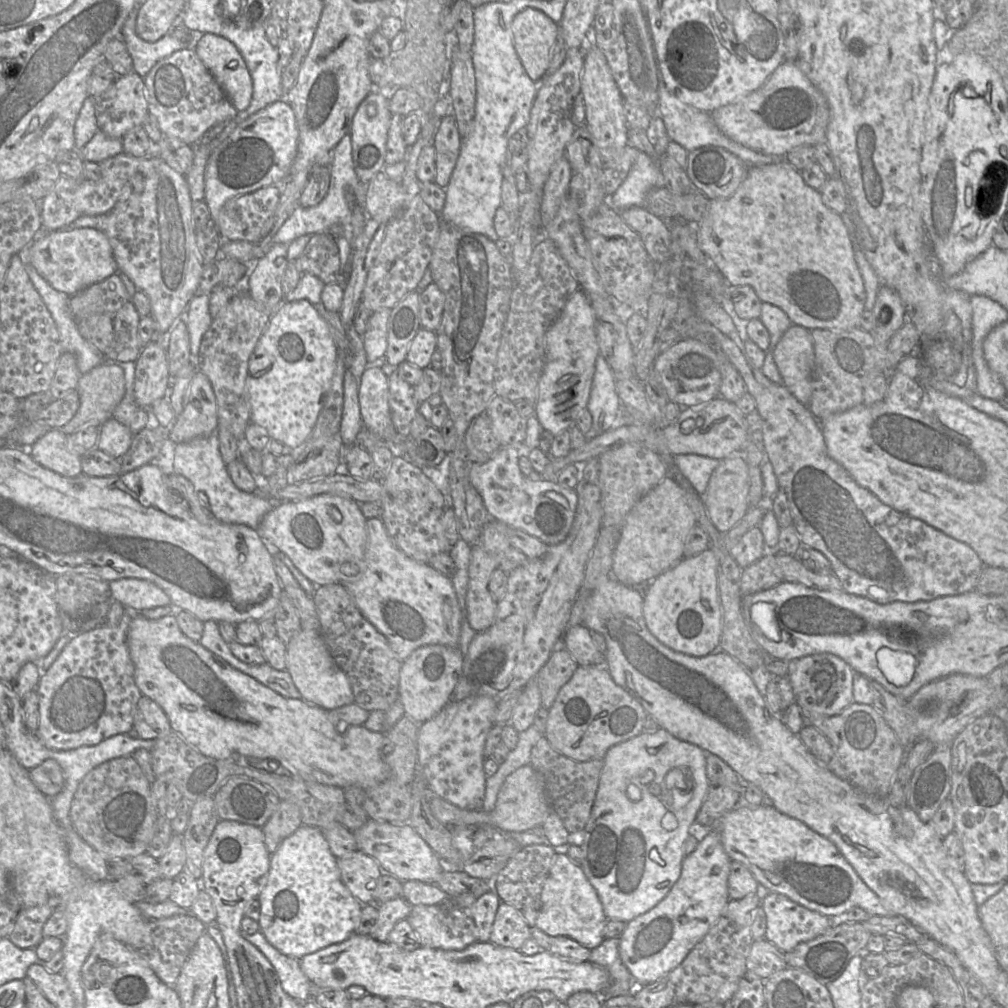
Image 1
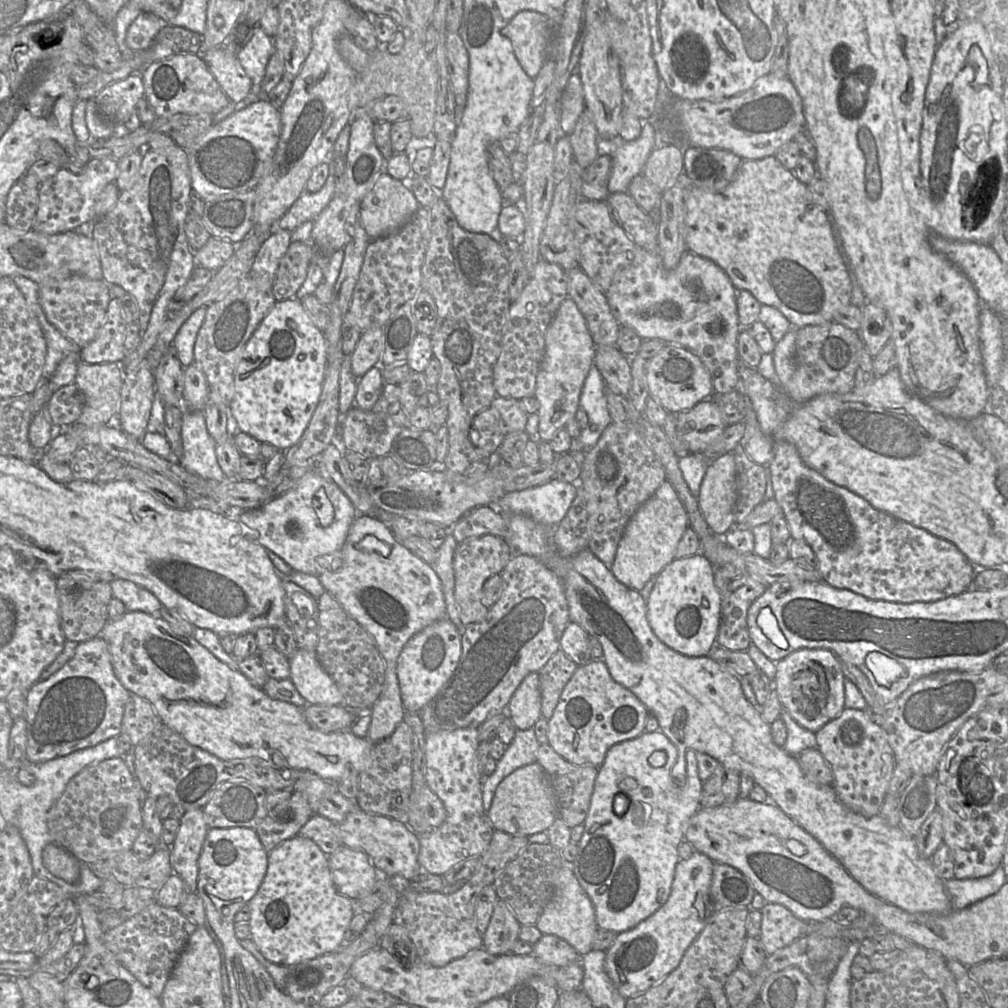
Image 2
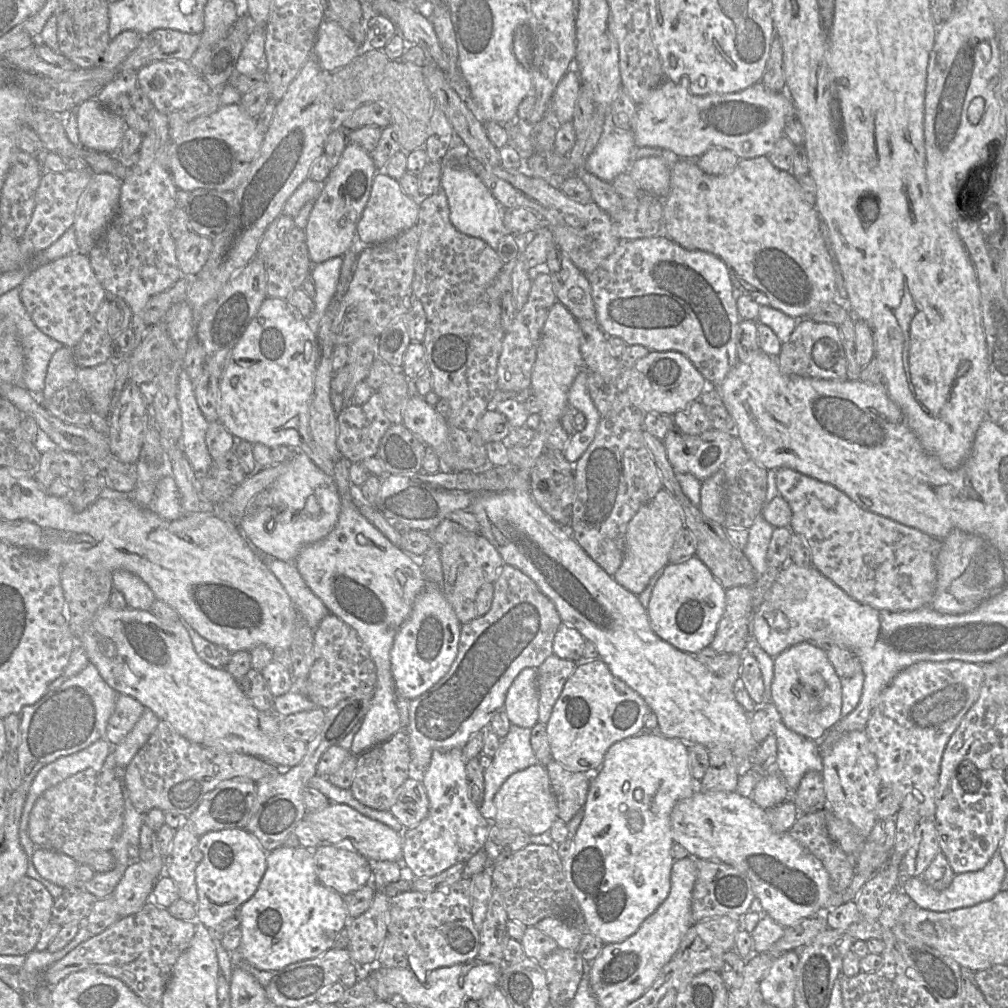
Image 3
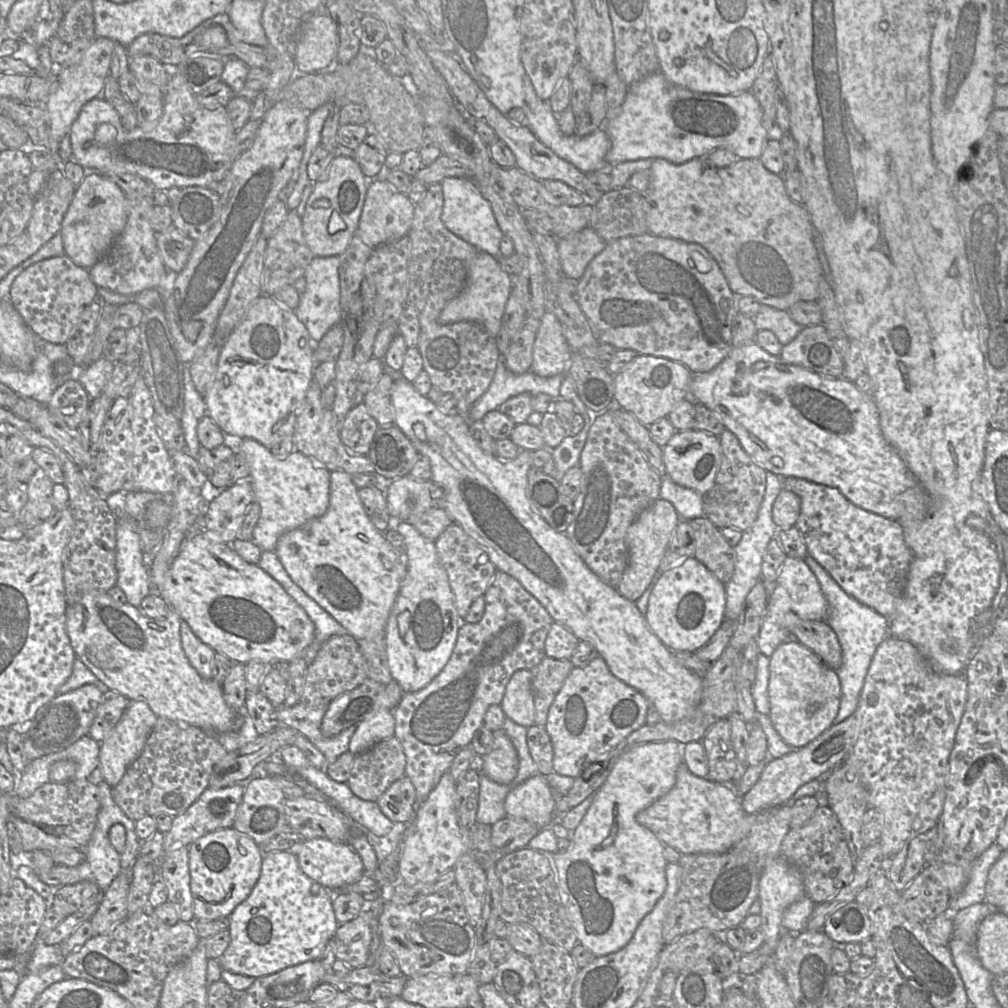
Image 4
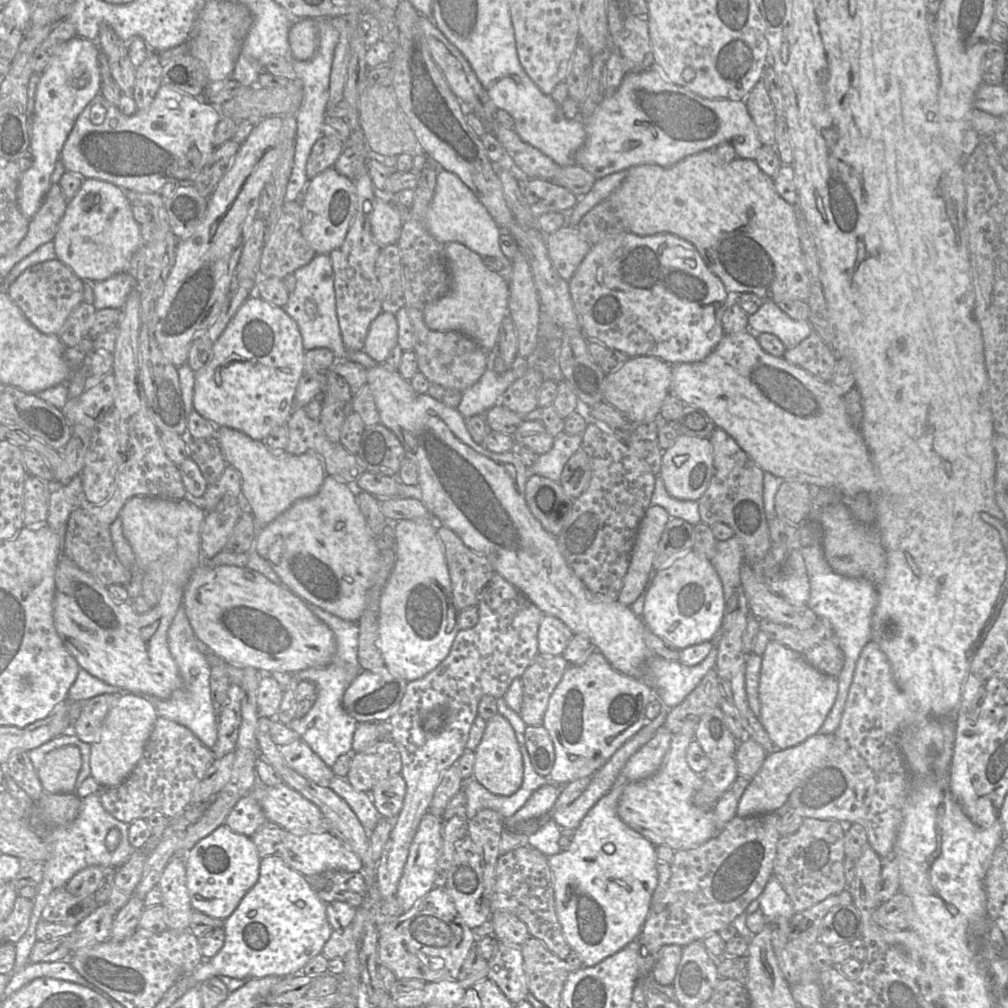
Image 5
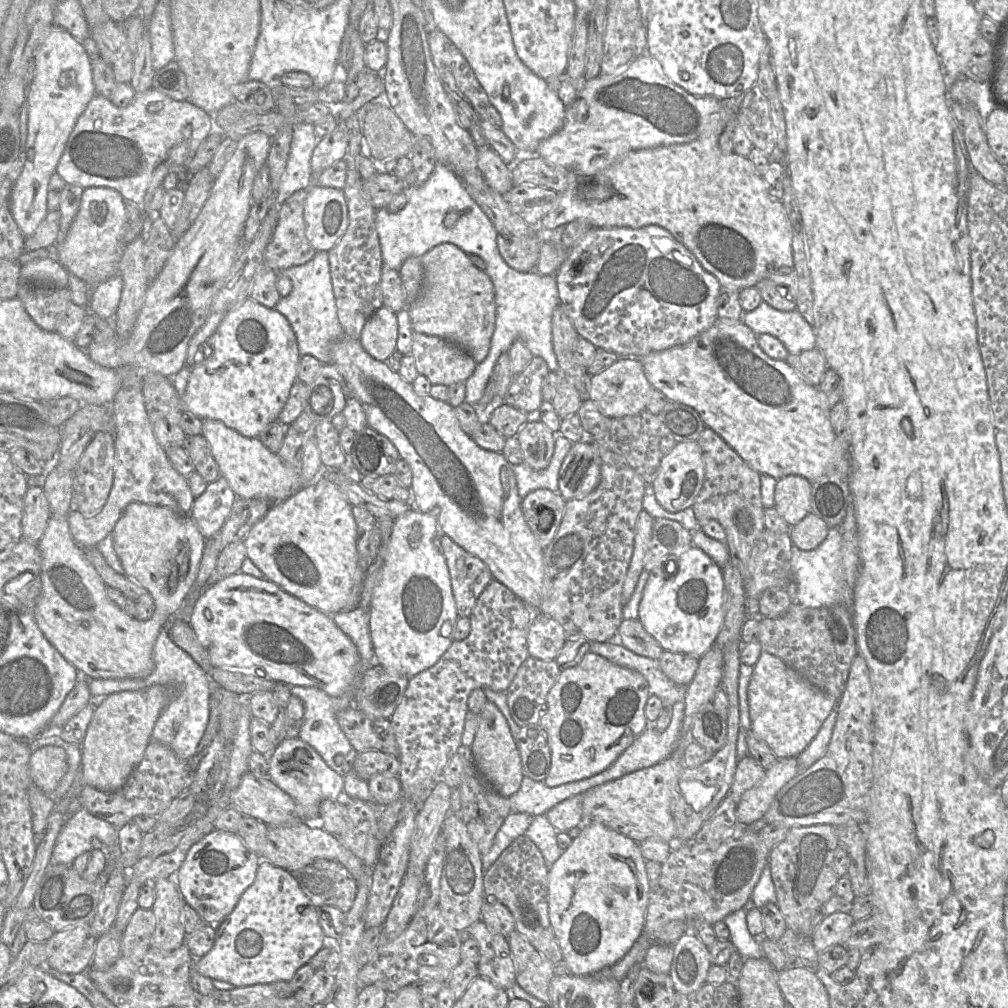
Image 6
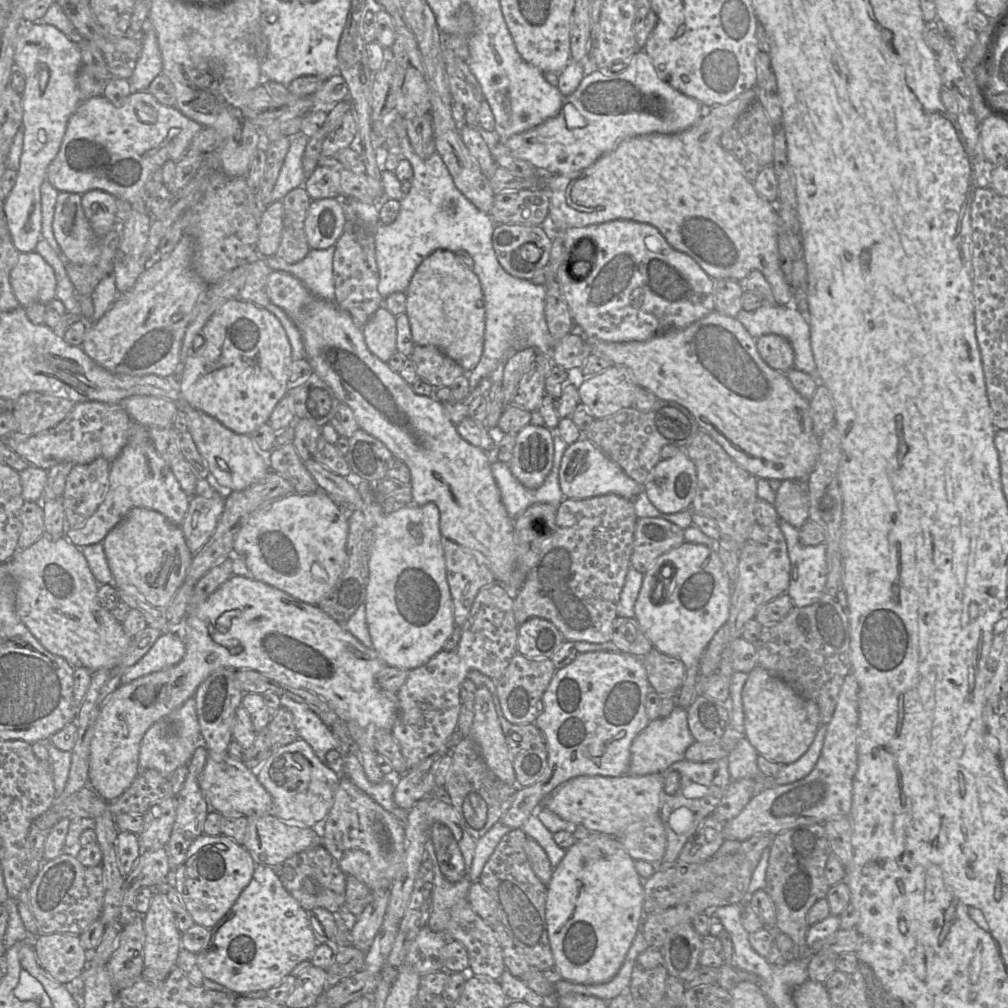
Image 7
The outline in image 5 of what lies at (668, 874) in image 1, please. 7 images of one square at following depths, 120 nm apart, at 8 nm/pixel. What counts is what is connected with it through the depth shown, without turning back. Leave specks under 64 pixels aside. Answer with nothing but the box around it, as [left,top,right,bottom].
[548,726,673,967]

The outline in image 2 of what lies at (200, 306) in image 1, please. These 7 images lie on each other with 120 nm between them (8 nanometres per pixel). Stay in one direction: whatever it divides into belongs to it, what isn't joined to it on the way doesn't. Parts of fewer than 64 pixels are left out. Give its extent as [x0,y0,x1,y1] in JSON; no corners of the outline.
[173,306,207,368]

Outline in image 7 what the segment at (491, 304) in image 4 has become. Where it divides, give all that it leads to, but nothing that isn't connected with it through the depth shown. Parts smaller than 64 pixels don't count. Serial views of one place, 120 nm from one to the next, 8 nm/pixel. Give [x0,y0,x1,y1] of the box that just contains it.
[406,249,485,373]

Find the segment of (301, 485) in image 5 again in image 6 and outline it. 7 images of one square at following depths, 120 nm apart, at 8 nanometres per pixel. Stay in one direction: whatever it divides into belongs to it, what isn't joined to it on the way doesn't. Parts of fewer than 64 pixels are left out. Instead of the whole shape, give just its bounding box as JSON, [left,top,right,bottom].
[202,419,329,503]

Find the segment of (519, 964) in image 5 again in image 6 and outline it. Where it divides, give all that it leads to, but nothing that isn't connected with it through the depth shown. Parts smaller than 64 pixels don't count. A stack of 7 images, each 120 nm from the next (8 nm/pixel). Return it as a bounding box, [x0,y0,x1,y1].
[466,920,516,990]

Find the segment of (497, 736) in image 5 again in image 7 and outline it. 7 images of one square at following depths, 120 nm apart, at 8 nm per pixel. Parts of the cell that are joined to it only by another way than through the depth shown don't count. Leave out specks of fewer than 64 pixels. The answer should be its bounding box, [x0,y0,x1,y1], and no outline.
[471,687,516,786]

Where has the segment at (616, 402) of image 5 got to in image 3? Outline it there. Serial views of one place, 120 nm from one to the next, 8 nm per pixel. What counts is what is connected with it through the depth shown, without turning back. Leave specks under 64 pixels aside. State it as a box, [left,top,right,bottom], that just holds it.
[623,351,709,416]

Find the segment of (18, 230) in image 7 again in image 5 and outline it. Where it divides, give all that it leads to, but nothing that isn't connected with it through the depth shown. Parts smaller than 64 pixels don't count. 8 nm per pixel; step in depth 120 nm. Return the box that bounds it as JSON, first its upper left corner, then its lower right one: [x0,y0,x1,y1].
[17,37,102,220]

